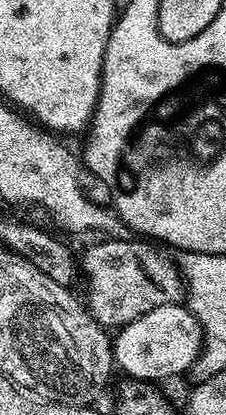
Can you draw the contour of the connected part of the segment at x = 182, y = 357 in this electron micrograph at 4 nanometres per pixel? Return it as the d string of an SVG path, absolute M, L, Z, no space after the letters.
M173 304L154 308L146 312L141 318L135 318L132 322L119 327L118 333L111 343L112 357L115 365L120 366L128 374L133 374L136 380L148 380L144 378L172 378L175 374L191 371L192 361L200 354L202 335L199 323L191 310L184 304Z

